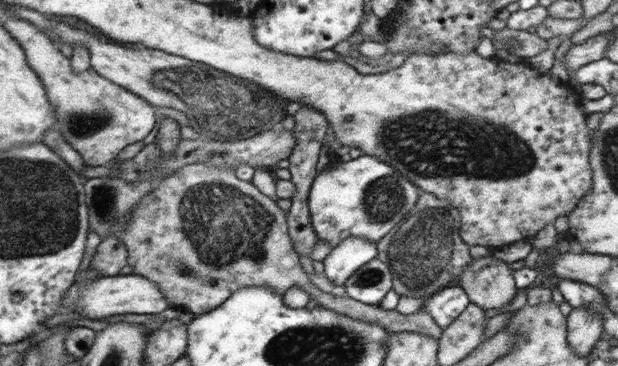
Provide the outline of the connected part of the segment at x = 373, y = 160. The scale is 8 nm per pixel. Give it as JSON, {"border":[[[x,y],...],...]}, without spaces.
{"border":[[[360,155],[346,162],[329,162],[315,175],[308,191],[307,209],[310,223],[316,238],[328,242],[332,248],[349,237],[363,237],[376,243],[415,207],[420,192],[419,188],[396,168],[374,156]]]}

